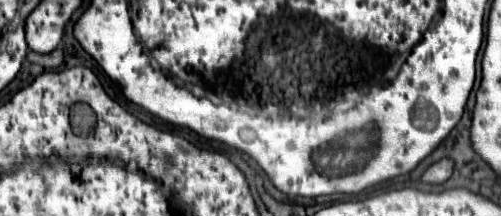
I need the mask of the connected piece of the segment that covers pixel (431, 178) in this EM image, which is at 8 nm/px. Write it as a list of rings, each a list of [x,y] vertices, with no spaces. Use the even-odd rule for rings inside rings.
[[[442,158],[438,162],[434,162],[422,176],[424,182],[430,182],[430,184],[442,184],[446,182],[450,176],[452,176],[452,170],[454,170],[454,160],[452,158]]]

